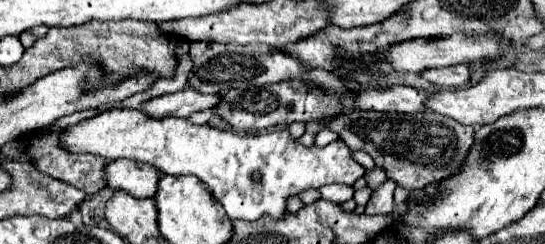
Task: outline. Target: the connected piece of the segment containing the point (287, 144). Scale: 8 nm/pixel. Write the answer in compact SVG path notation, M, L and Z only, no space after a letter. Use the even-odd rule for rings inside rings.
M109 109L97 113L95 117L83 119L75 125L61 129L59 145L67 153L93 153L107 161L113 159L133 159L141 163L149 163L167 175L197 175L213 193L213 197L223 205L229 219L245 219L255 221L261 215L279 217L285 209L285 199L289 195L299 195L305 189L319 189L327 183L345 183L353 185L359 177L365 175L365 169L351 157L351 149L341 141L333 141L327 147L303 147L299 141L287 135L287 129L275 129L261 135L235 135L233 131L221 131L209 125L193 125L187 119L167 117L167 119L151 119L139 109ZM259 171L261 181L255 183L251 173Z

